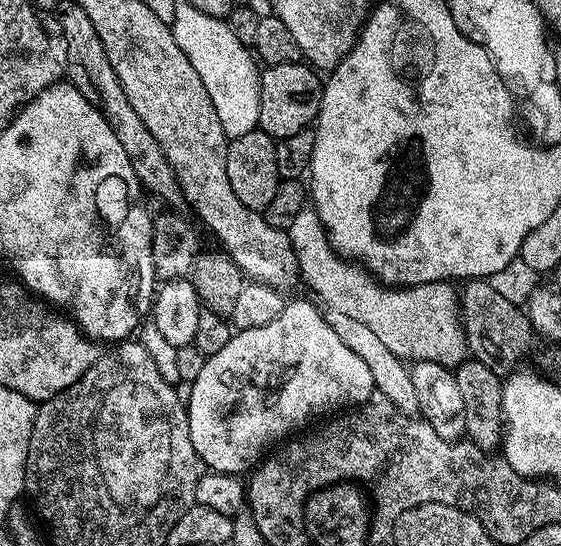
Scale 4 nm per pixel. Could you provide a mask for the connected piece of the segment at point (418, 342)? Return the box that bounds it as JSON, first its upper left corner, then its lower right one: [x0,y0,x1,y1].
[286,205,469,369]

